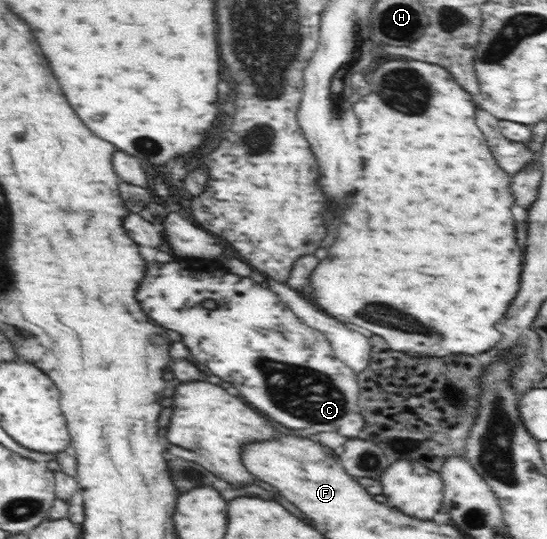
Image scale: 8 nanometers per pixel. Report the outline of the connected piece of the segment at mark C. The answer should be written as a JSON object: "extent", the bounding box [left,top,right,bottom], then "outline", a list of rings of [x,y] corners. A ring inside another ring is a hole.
{"extent":[137,263,365,438],"outline":[[[151,263],[137,291],[141,309],[161,327],[181,333],[193,359],[205,363],[213,375],[237,387],[249,405],[281,425],[311,429],[309,433],[337,432],[347,438],[362,438],[365,421],[358,407],[357,374],[335,357],[325,335],[303,325],[277,293],[249,277],[219,273],[211,281],[211,289],[199,287],[201,281],[193,279],[191,271],[181,269],[179,263]],[[207,299],[219,305],[221,315],[209,315],[201,305]]]}

